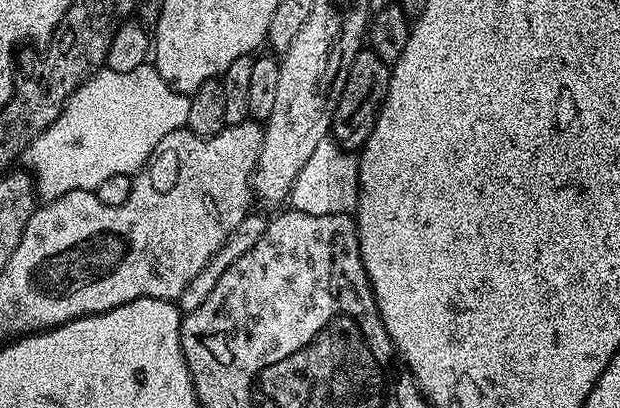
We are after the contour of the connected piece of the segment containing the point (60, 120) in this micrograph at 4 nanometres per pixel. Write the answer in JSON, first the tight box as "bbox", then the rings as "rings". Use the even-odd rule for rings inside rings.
{"bbox":[22,64,189,203],"rings":[[[153,64],[128,72],[97,70],[77,86],[60,116],[22,154],[25,169],[36,179],[37,197],[48,203],[73,190],[97,191],[108,176],[137,174],[164,136],[185,127],[189,107],[189,97],[172,89]]]}

